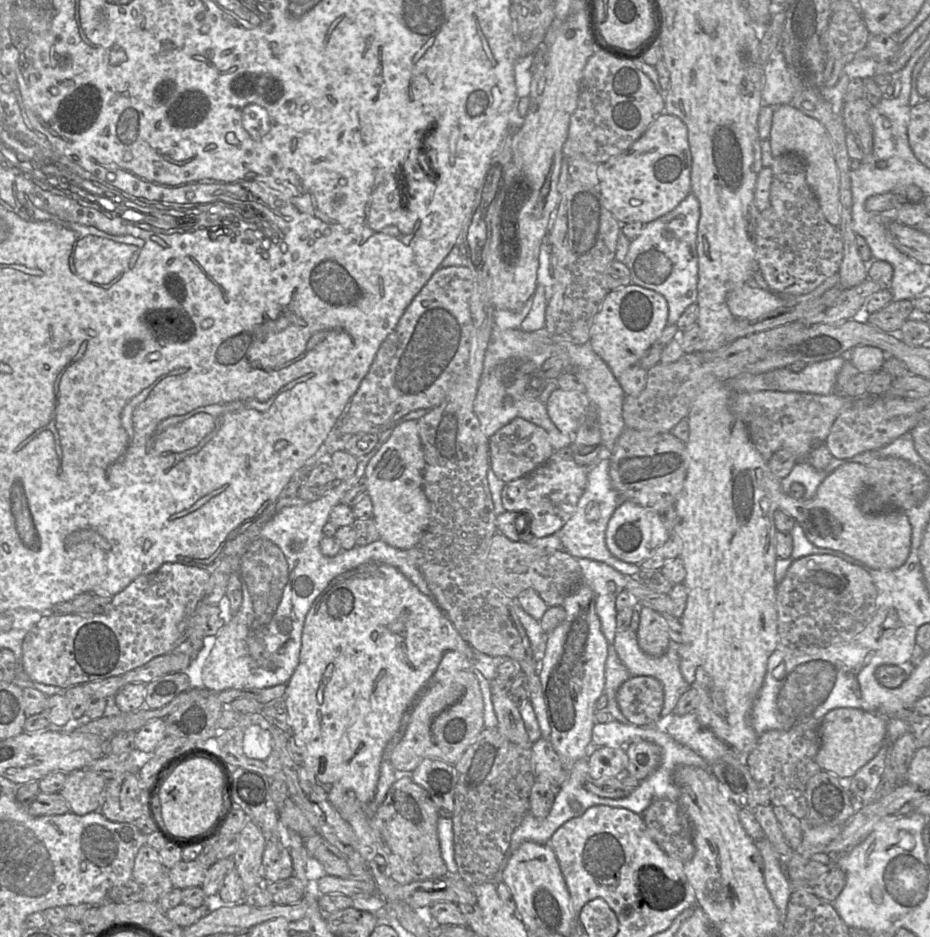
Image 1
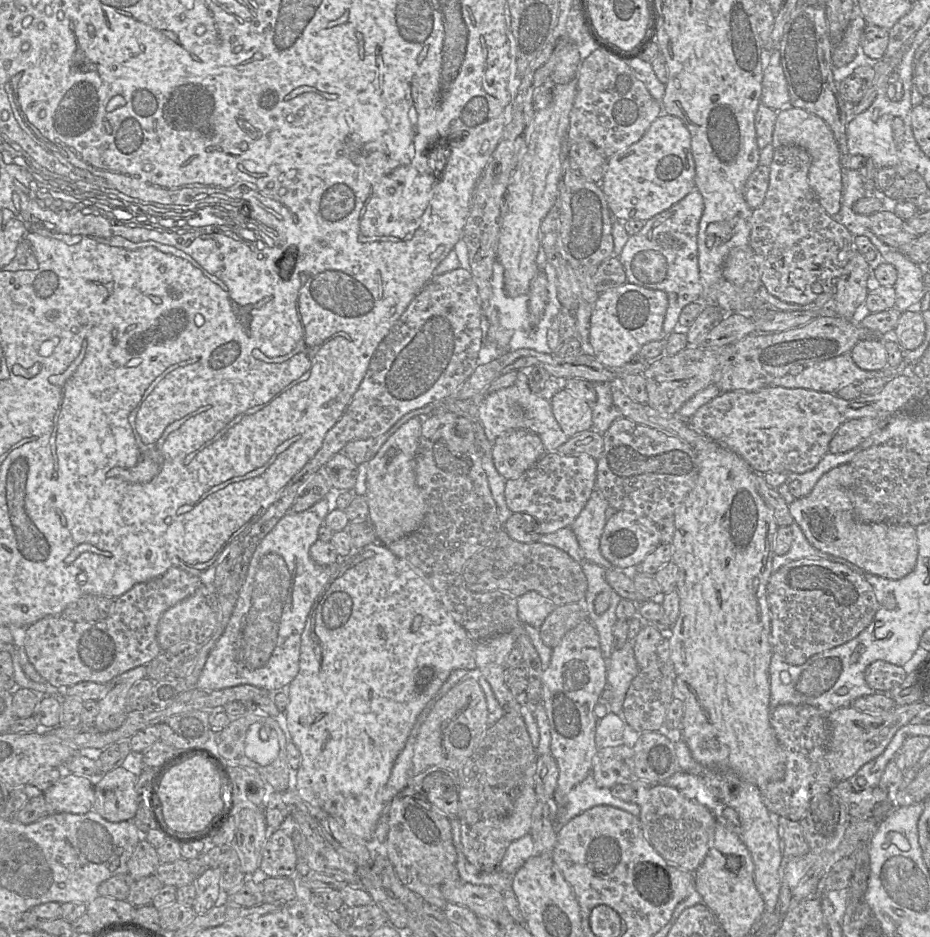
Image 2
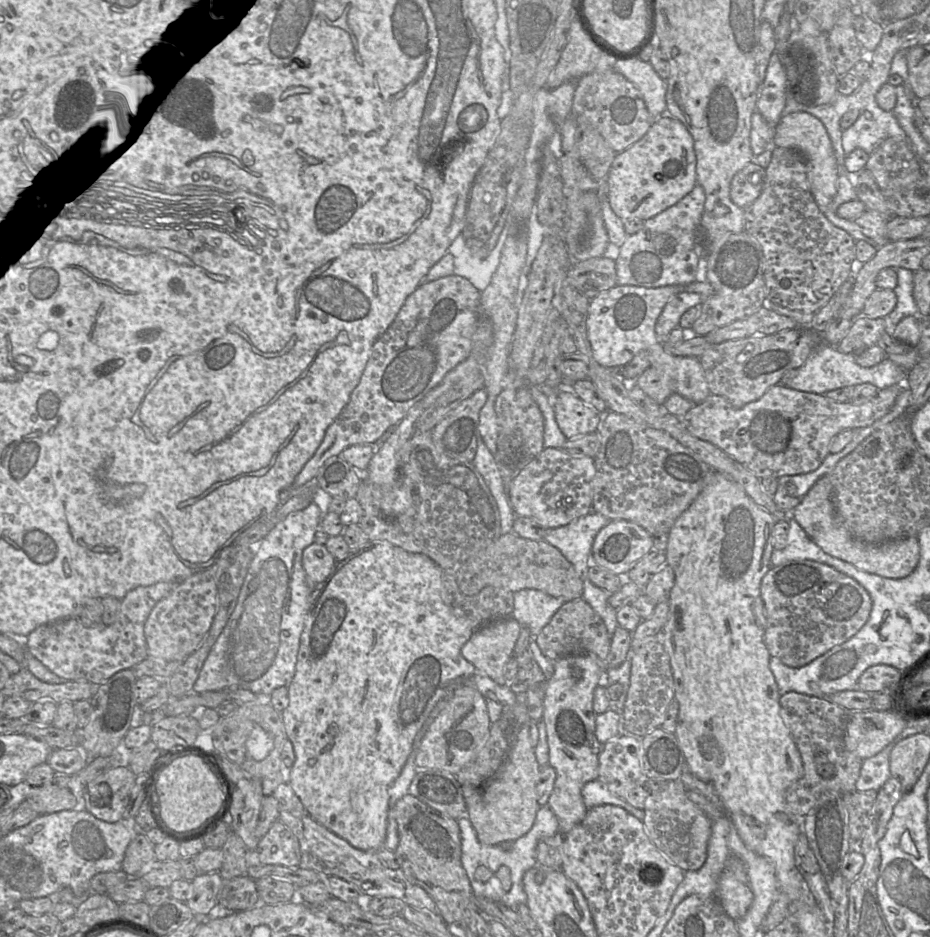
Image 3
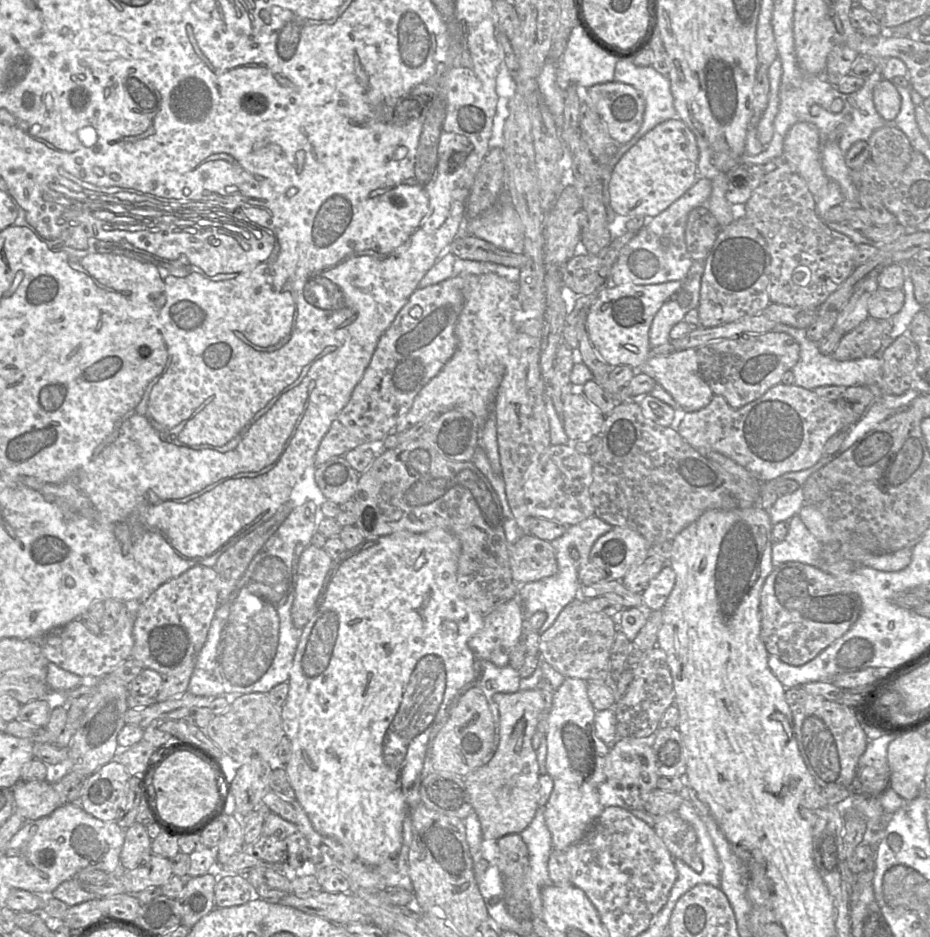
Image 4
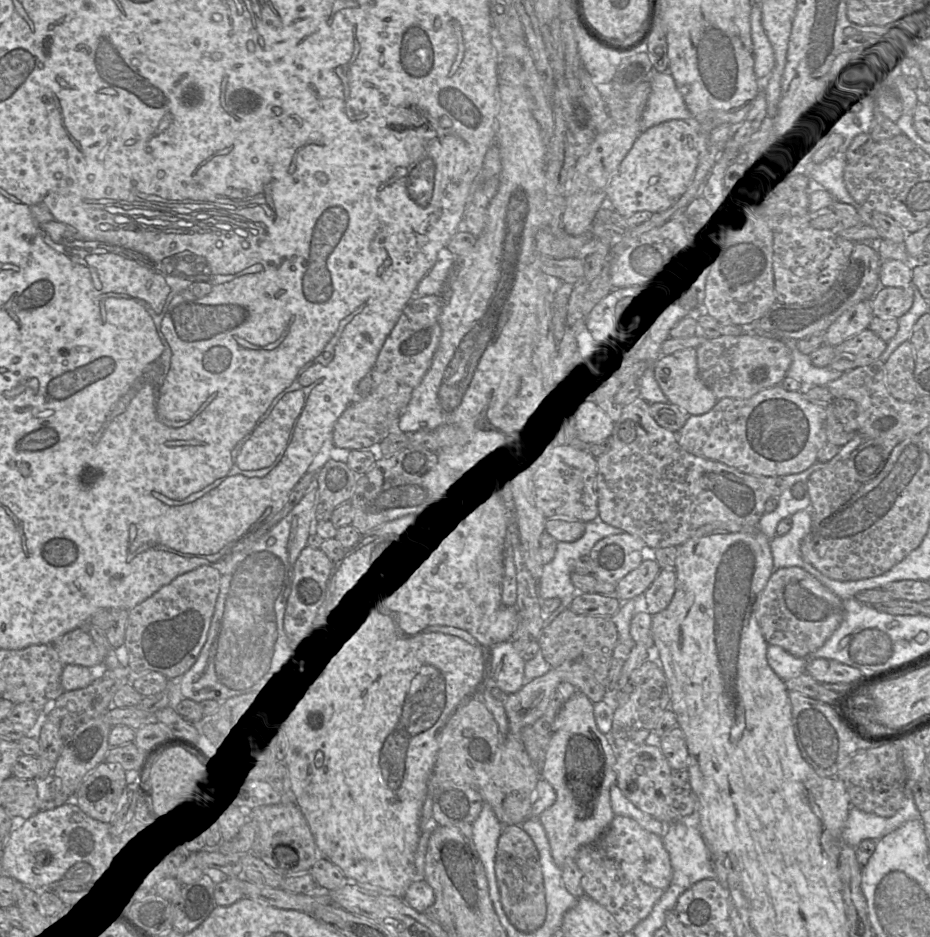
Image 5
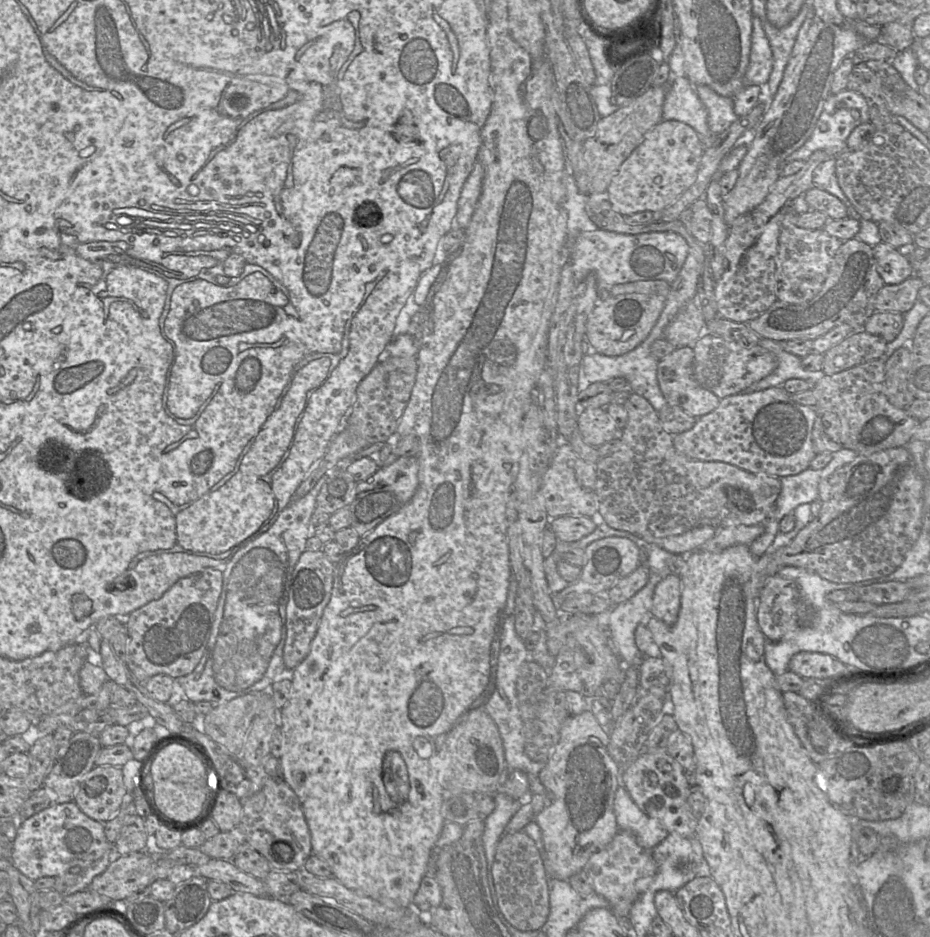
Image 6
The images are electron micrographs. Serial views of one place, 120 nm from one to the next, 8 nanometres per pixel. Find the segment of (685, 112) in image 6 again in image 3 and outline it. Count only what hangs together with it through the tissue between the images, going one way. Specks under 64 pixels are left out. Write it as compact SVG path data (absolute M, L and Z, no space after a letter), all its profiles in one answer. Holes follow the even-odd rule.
M640 58L614 61L613 69L638 88L652 120L667 113L667 80L660 78L649 62Z

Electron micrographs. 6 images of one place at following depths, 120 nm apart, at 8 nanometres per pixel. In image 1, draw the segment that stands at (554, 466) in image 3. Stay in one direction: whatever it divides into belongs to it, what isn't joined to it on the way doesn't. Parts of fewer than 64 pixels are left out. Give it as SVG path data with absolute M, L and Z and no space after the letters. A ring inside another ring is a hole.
M551 457L529 474L508 482L502 490L502 504L507 511L531 514L531 533L536 538L560 530L574 514L587 485L588 469L573 459Z

